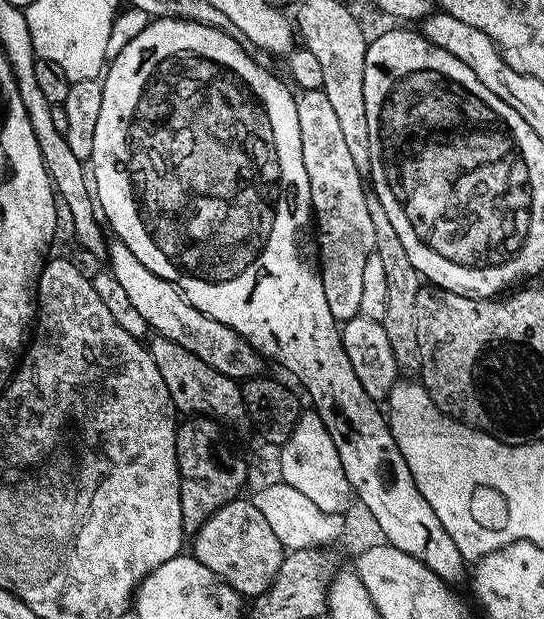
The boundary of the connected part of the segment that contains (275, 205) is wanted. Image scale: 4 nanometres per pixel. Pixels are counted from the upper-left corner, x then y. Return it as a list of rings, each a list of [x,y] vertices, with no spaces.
[[[161,17],[148,22],[145,30],[141,30],[141,34],[137,34],[137,38],[133,38],[133,42],[129,42],[125,50],[121,50],[121,54],[117,54],[117,58],[106,65],[105,75],[101,80],[103,86],[101,114],[97,114],[97,130],[93,133],[93,154],[89,161],[89,176],[93,181],[93,195],[97,201],[98,211],[103,211],[104,218],[119,235],[116,236],[118,243],[129,246],[129,250],[133,250],[133,255],[144,266],[149,266],[153,274],[165,278],[171,284],[177,284],[184,298],[193,306],[197,306],[197,310],[237,330],[237,334],[244,336],[259,351],[264,361],[271,363],[272,360],[273,363],[280,364],[285,371],[292,372],[303,383],[304,390],[311,395],[311,400],[315,403],[312,404],[313,411],[323,420],[328,437],[337,448],[341,467],[354,493],[354,499],[369,506],[369,511],[377,518],[387,543],[392,544],[397,550],[405,550],[405,554],[413,554],[417,562],[425,562],[425,566],[429,566],[429,570],[433,570],[433,574],[437,574],[437,578],[441,578],[446,584],[459,586],[463,575],[465,580],[469,572],[461,550],[457,550],[457,542],[453,542],[445,526],[441,526],[441,518],[433,514],[433,506],[429,506],[421,490],[417,490],[417,482],[413,482],[413,474],[409,474],[409,462],[405,462],[405,454],[401,454],[391,433],[388,417],[376,400],[365,394],[365,386],[361,386],[353,370],[353,362],[349,362],[349,354],[345,354],[340,325],[329,310],[329,302],[325,298],[325,286],[319,273],[319,253],[317,236],[313,231],[309,174],[301,158],[301,126],[297,126],[295,105],[297,96],[273,73],[274,71],[259,65],[254,55],[240,41],[213,26],[202,25],[197,21],[179,20],[177,17]]]

